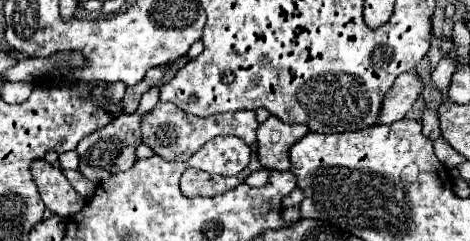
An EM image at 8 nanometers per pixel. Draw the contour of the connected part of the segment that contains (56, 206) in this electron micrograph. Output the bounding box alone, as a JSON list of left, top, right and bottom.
[32,160,86,218]

